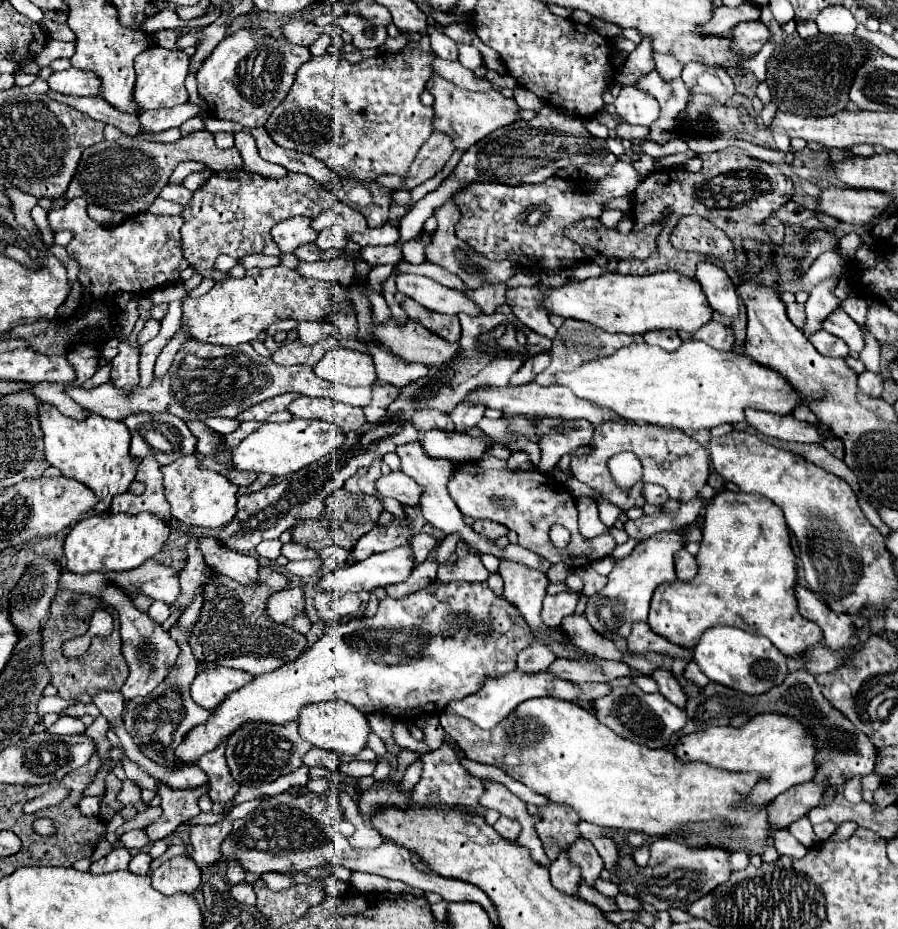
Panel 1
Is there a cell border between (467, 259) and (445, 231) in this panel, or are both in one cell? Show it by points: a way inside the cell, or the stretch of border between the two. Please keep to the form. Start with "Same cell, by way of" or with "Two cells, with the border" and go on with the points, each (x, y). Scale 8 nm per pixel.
Same cell, by way of (456, 247)

